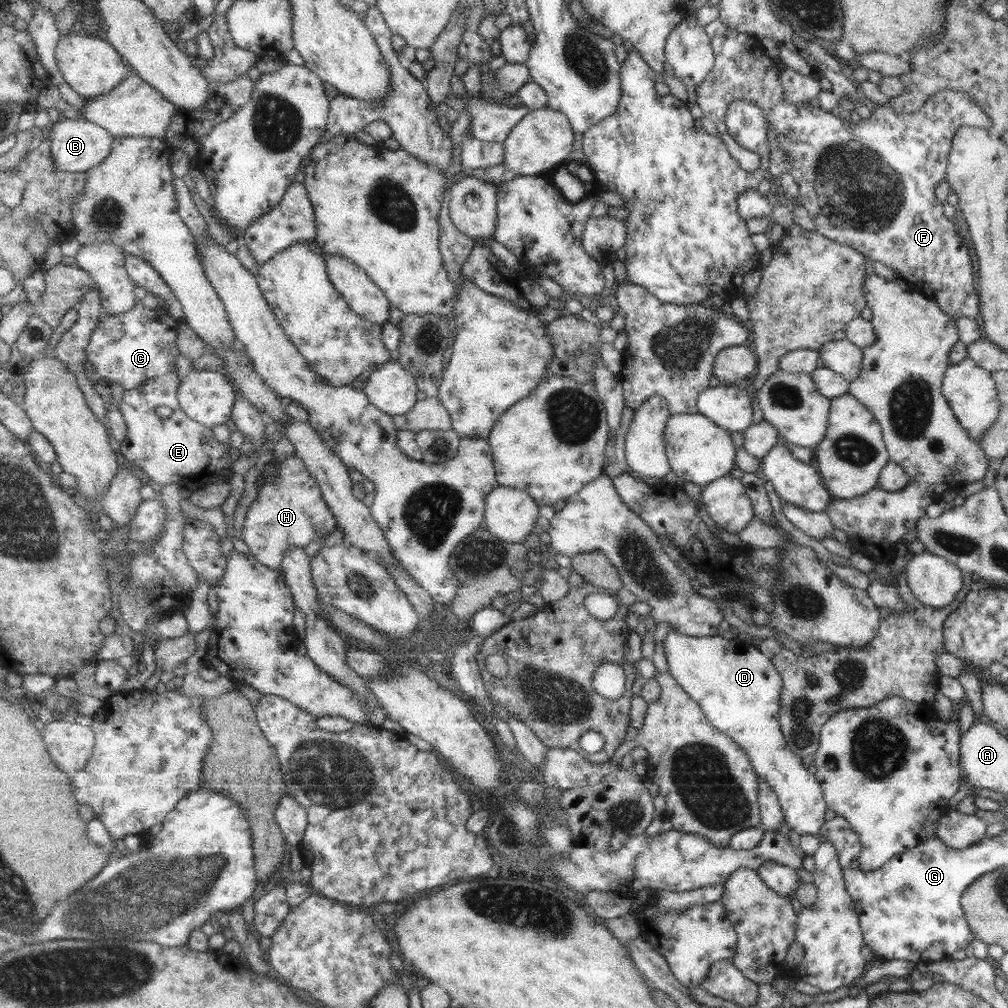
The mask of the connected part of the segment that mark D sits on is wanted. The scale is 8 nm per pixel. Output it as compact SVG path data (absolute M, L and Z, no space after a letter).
M672 630L664 641L664 648L670 666L669 671L690 692L690 696L700 702L702 712L708 718L709 724L726 736L733 737L741 748L745 749L757 775L776 794L786 824L799 835L818 835L820 827L826 821L824 816L828 807L815 774L805 768L802 757L795 755L786 745L786 739L779 726L782 679L772 662L752 643L743 641L738 636L728 640L722 637L722 633L716 636L698 637Z

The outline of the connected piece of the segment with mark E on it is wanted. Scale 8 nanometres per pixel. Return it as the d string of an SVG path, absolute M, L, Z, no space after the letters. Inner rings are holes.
M166 374L166 376L158 376L158 378L148 380L137 390L125 391L123 399L118 405L128 423L129 432L128 436L118 446L125 462L132 462L132 464L142 468L151 480L160 485L178 483L195 492L207 484L217 482L218 478L231 478L234 474L234 462L230 460L231 446L218 442L212 428L208 428L208 426L203 425L198 420L194 420L182 408L179 400L180 388L181 378L178 377L178 374ZM160 407L173 408L175 414L170 418L162 418L158 414Z

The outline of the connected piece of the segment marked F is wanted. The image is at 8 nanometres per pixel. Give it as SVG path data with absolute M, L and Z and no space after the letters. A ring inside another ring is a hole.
M714 20L714 22L705 26L705 31L708 33L710 40L712 41L713 52L716 54L716 62L714 63L713 70L709 72L706 79L702 82L702 86L698 86L698 93L700 93L700 106L702 106L703 117L710 119L716 128L718 129L718 136L722 138L725 145L728 147L729 152L734 156L734 159L738 160L739 165L742 169L748 172L752 172L759 168L760 158L758 153L748 152L742 146L736 144L734 138L730 136L729 129L726 125L726 116L729 111L729 105L736 100L746 100L753 103L755 106L760 108L762 115L767 121L767 142L769 145L769 159L770 165L768 169L769 177L775 182L784 174L790 174L795 181L795 184L799 188L799 194L795 201L800 202L804 208L810 213L812 220L816 226L815 231L820 233L826 239L832 240L833 242L848 246L862 255L869 258L870 262L880 262L888 268L897 271L900 274L900 278L907 283L912 284L916 290L922 290L920 294L930 297L934 302L938 303L942 312L950 316L964 316L964 318L970 318L970 320L978 321L981 316L980 312L980 299L978 298L978 291L974 288L974 268L972 268L972 258L970 257L970 246L964 238L958 236L956 232L956 226L952 219L944 216L943 204L938 201L934 190L940 181L944 180L947 176L947 165L948 156L952 149L953 139L964 126L968 125L973 128L986 129L991 128L991 119L988 114L982 111L982 108L975 102L974 97L970 93L962 91L954 91L952 89L944 89L938 91L936 94L932 95L930 99L918 110L917 112L910 114L902 114L895 112L888 105L873 105L873 110L871 111L871 116L862 119L859 124L852 125L850 121L840 120L836 116L833 116L830 112L825 112L820 108L811 107L807 105L806 107L794 107L786 99L786 94L784 94L784 88L782 88L782 82L780 82L781 76L780 71L782 71L782 65L778 60L774 60L771 56L765 53L760 40L753 35L747 35L744 32L738 32L733 28L728 28L726 24L722 24L721 20ZM778 133L784 133L789 137L789 140L783 145L778 144L776 141L776 135Z

